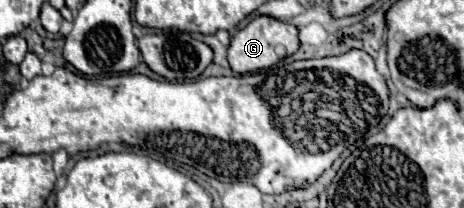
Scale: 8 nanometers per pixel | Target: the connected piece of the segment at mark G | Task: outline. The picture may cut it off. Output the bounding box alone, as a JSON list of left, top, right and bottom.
[228,16,300,74]

